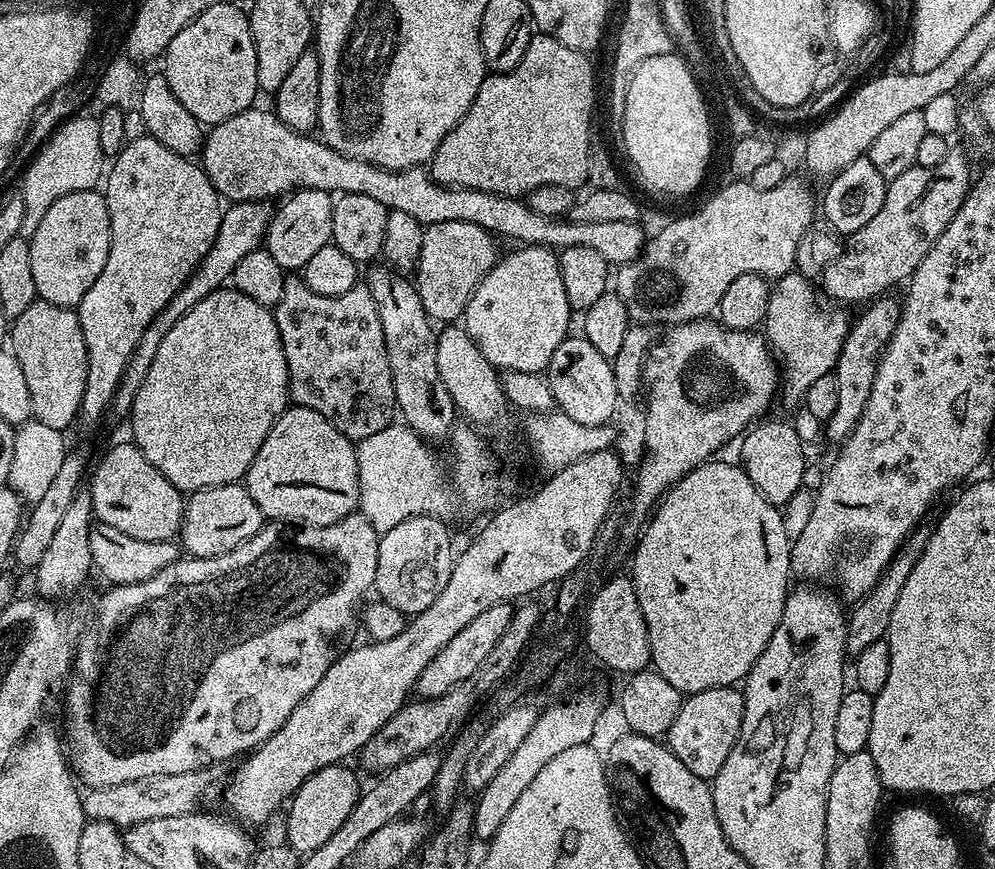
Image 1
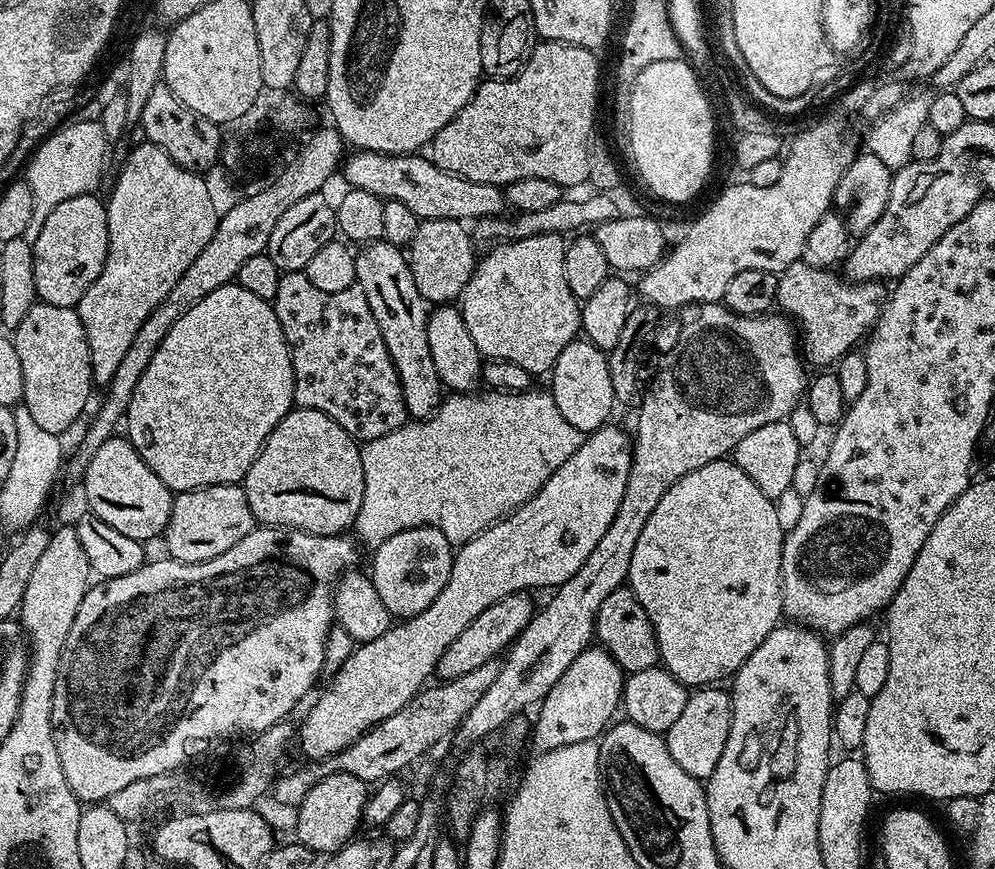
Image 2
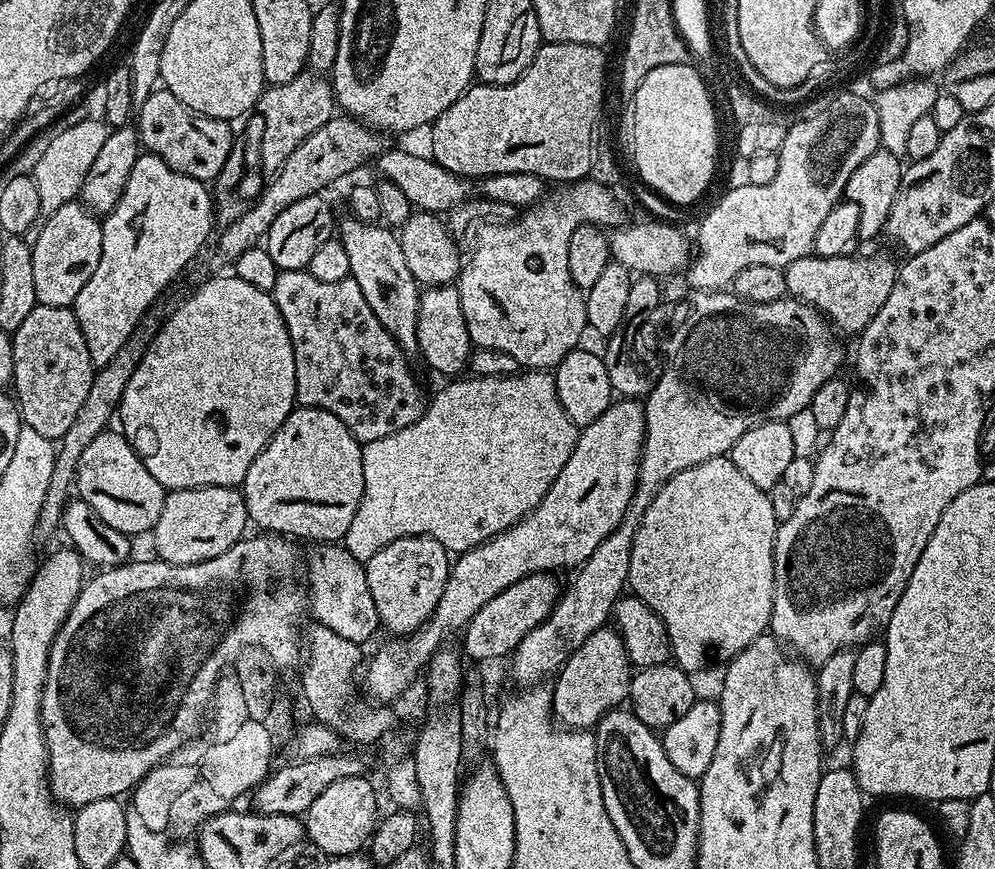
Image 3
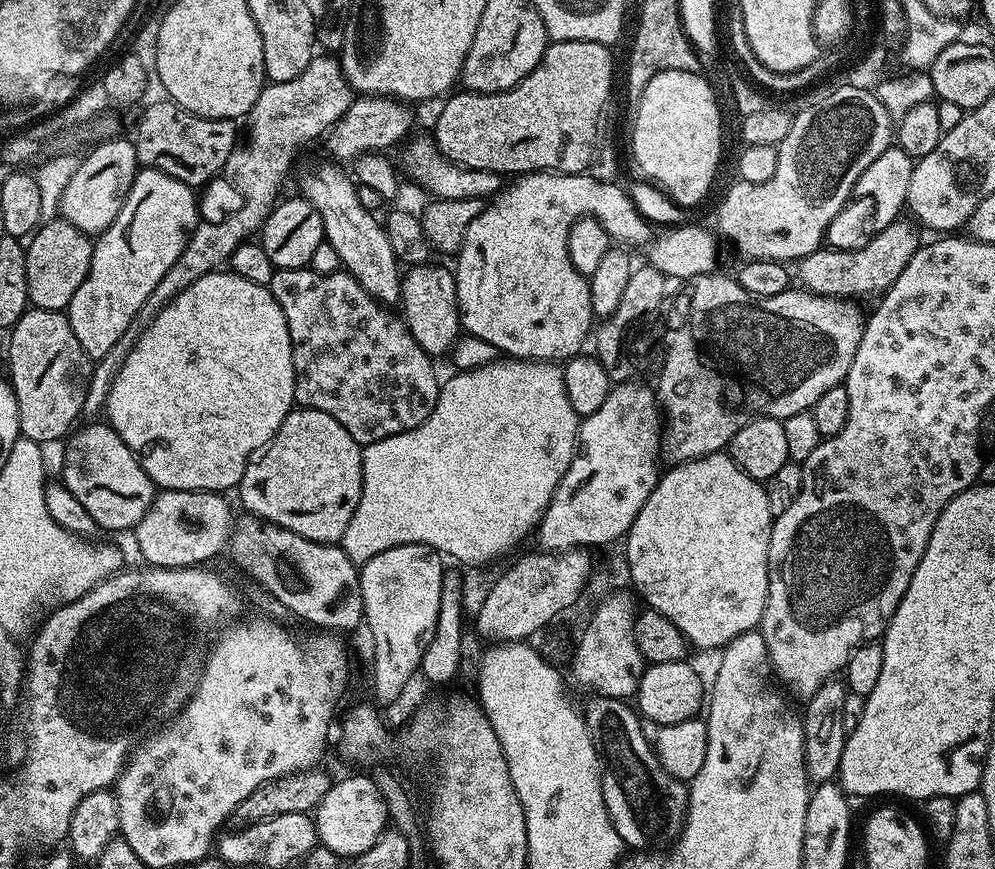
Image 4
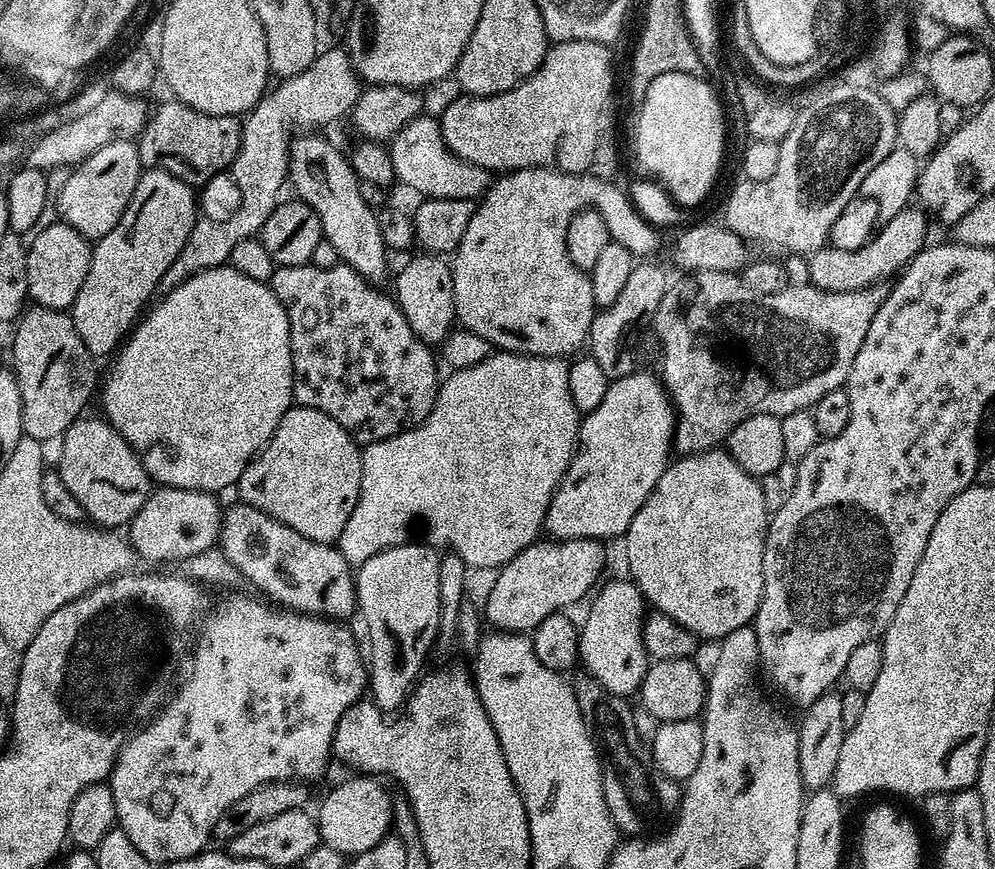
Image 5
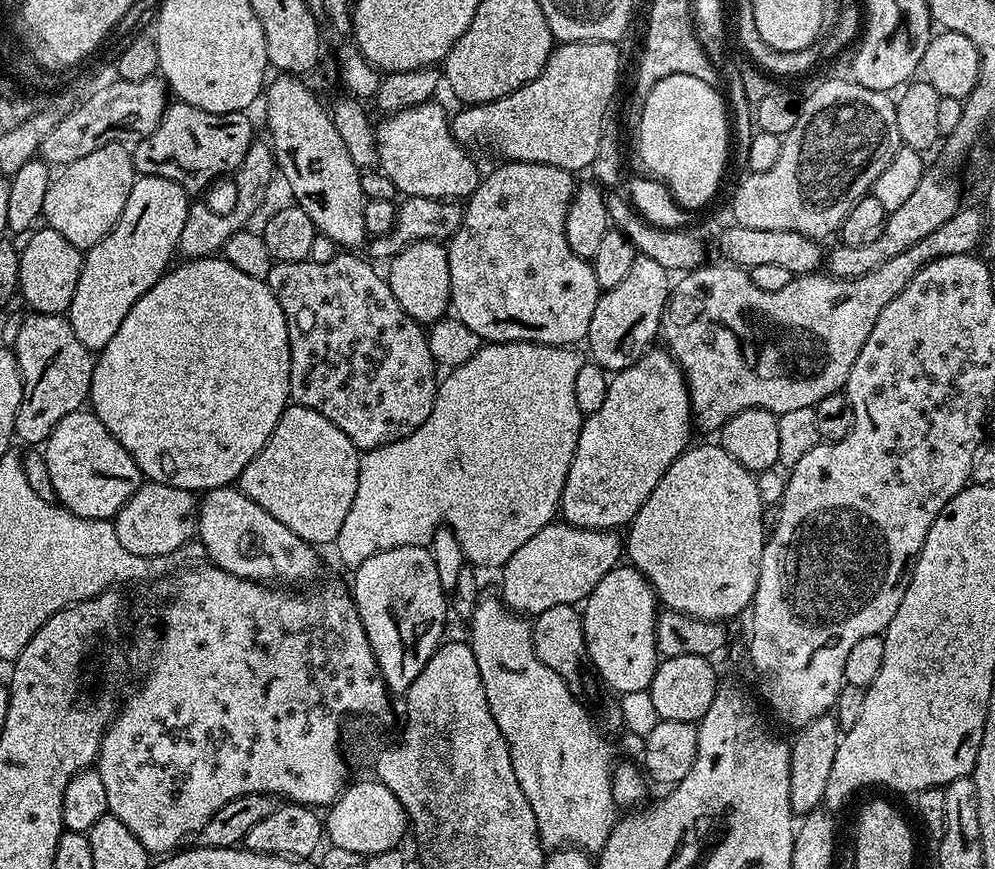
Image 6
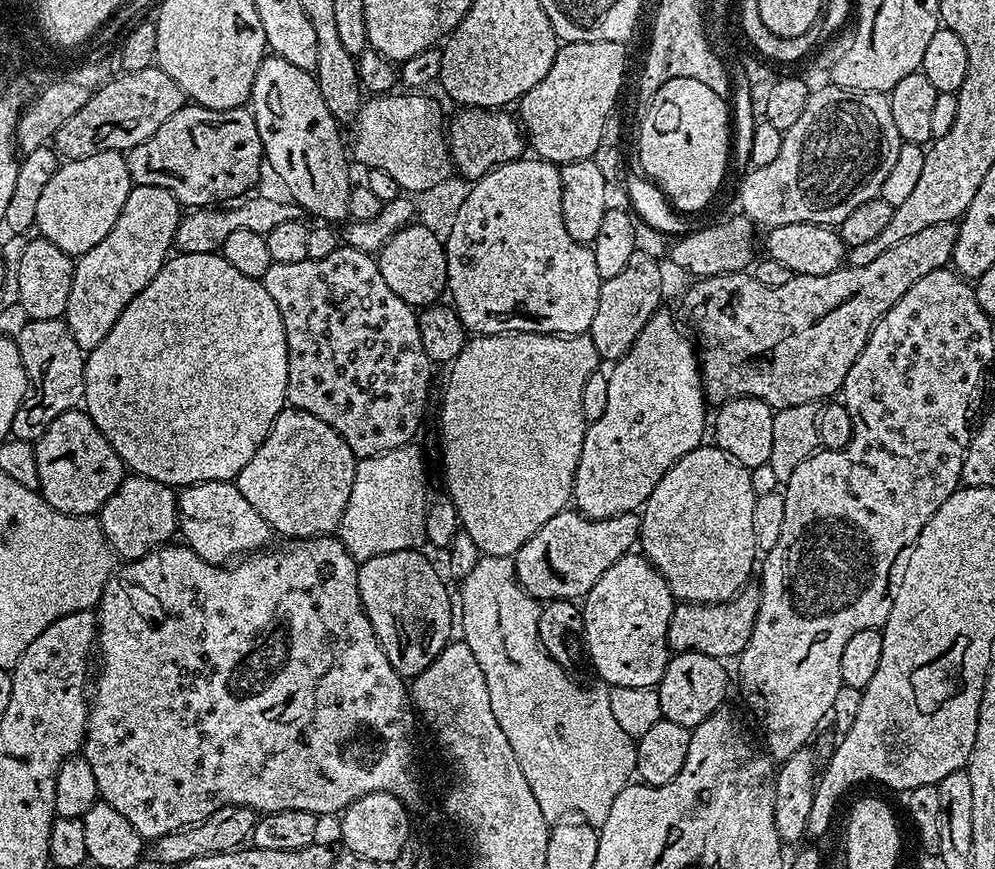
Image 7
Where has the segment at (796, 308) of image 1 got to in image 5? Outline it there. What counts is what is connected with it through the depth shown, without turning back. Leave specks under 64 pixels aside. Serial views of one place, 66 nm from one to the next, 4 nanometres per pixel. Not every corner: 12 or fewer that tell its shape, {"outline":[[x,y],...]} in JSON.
{"outline":[[923,208],[883,221],[862,250],[811,253],[815,288],[853,292],[887,281],[925,247]]}

